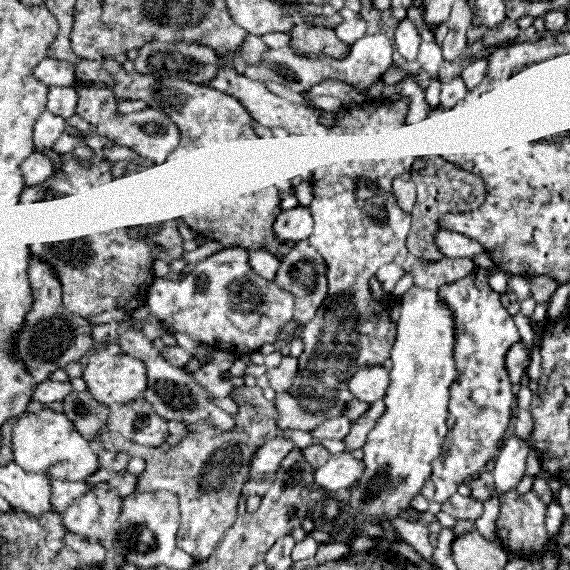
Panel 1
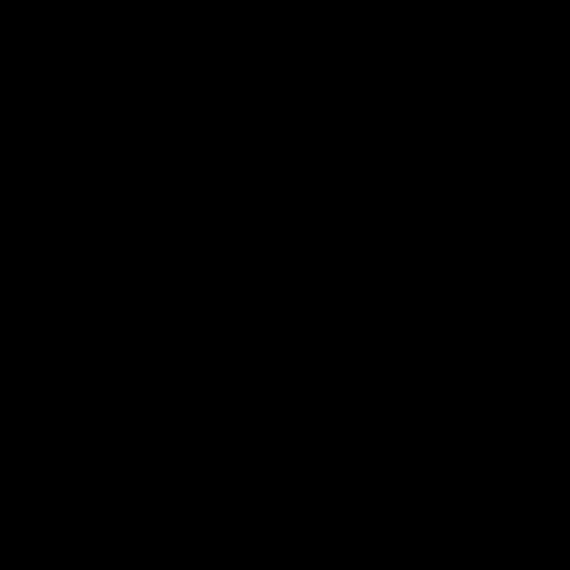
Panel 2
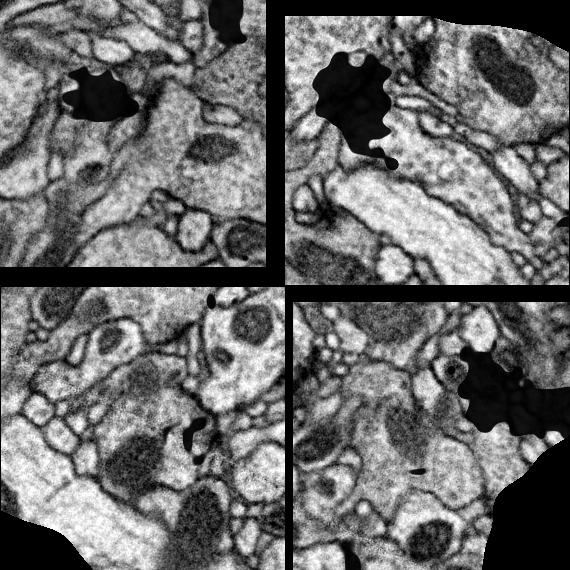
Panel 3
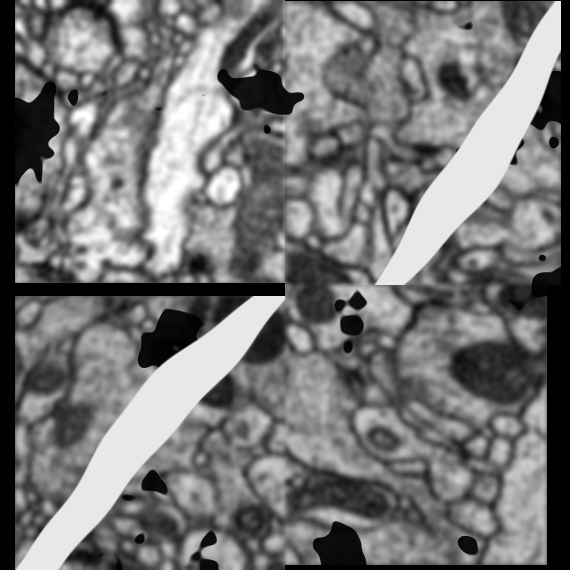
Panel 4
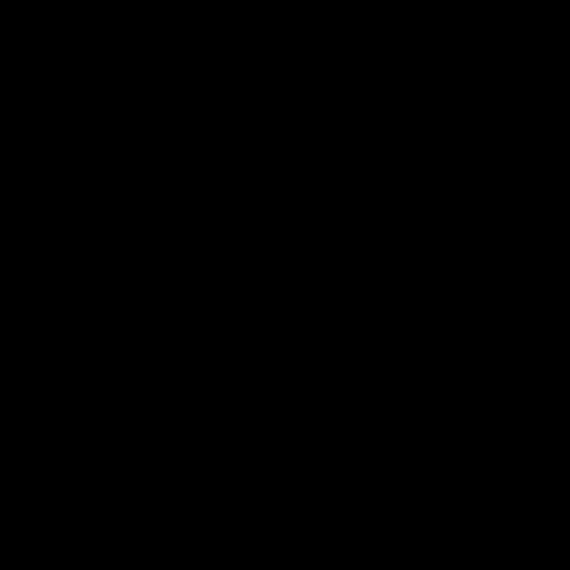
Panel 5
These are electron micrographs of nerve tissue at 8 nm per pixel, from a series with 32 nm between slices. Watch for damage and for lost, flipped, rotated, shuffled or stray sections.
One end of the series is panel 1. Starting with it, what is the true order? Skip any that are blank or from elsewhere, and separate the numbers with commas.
1, 3, 4

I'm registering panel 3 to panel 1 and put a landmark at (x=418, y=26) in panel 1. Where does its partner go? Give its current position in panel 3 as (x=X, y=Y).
(x=108, y=36)

